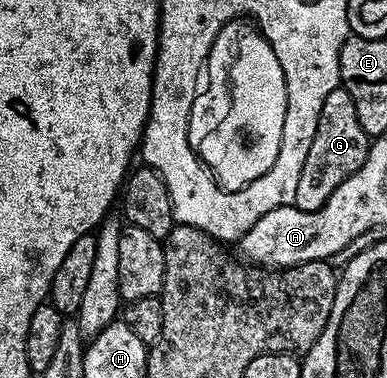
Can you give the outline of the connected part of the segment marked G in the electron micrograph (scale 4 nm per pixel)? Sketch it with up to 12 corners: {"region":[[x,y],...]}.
{"region":[[330,91],[294,205],[318,211],[366,163],[354,99]]}

